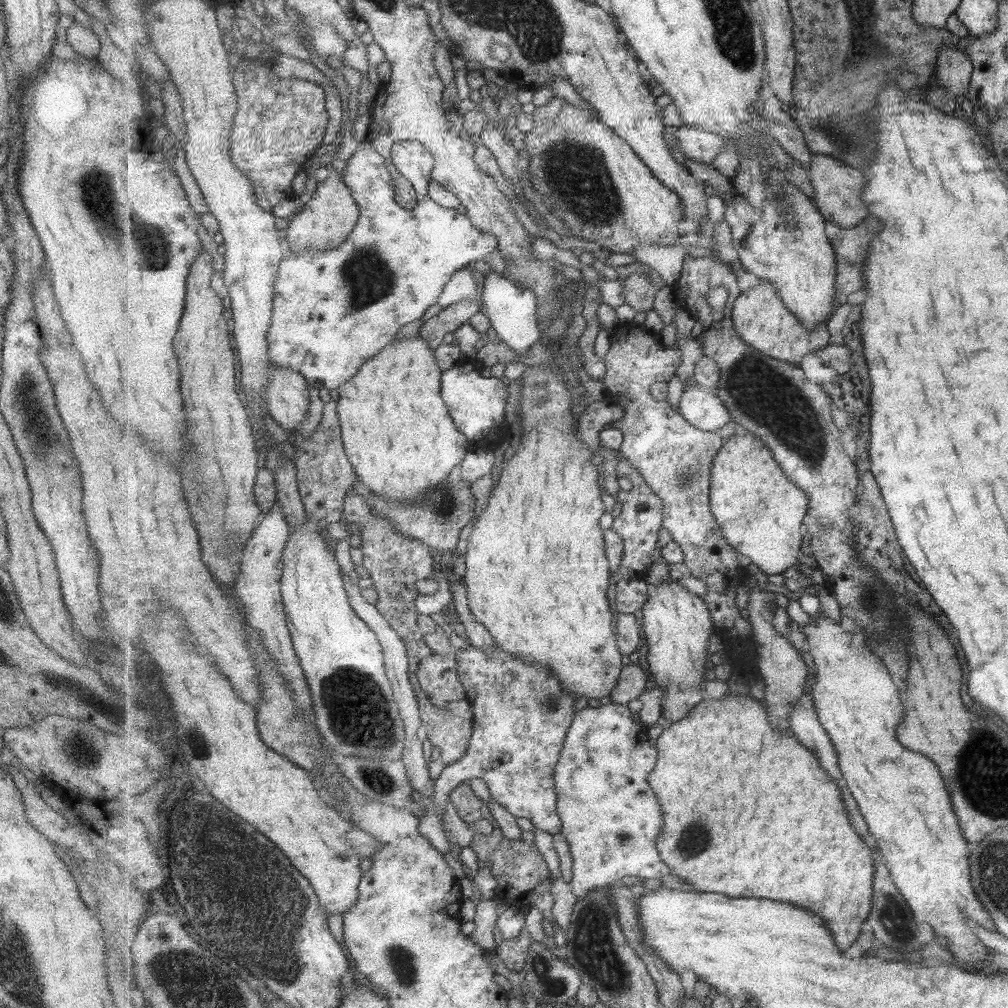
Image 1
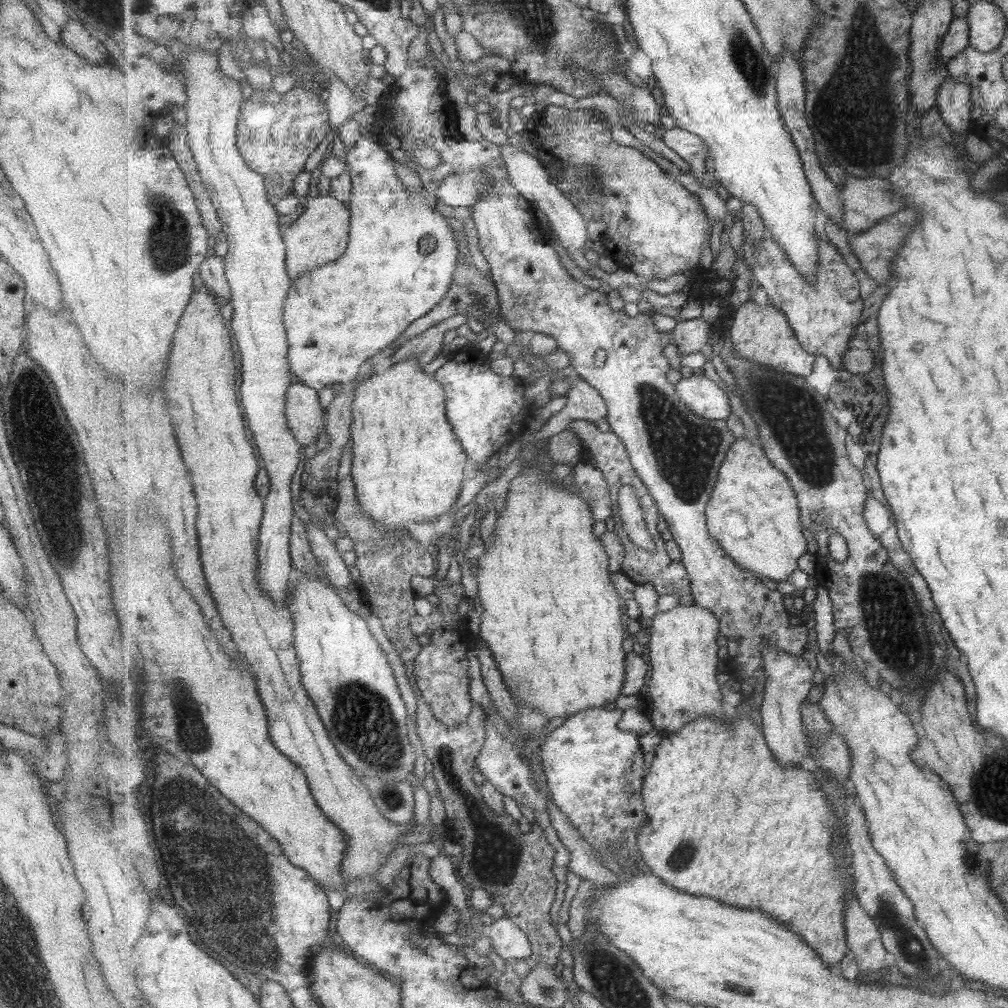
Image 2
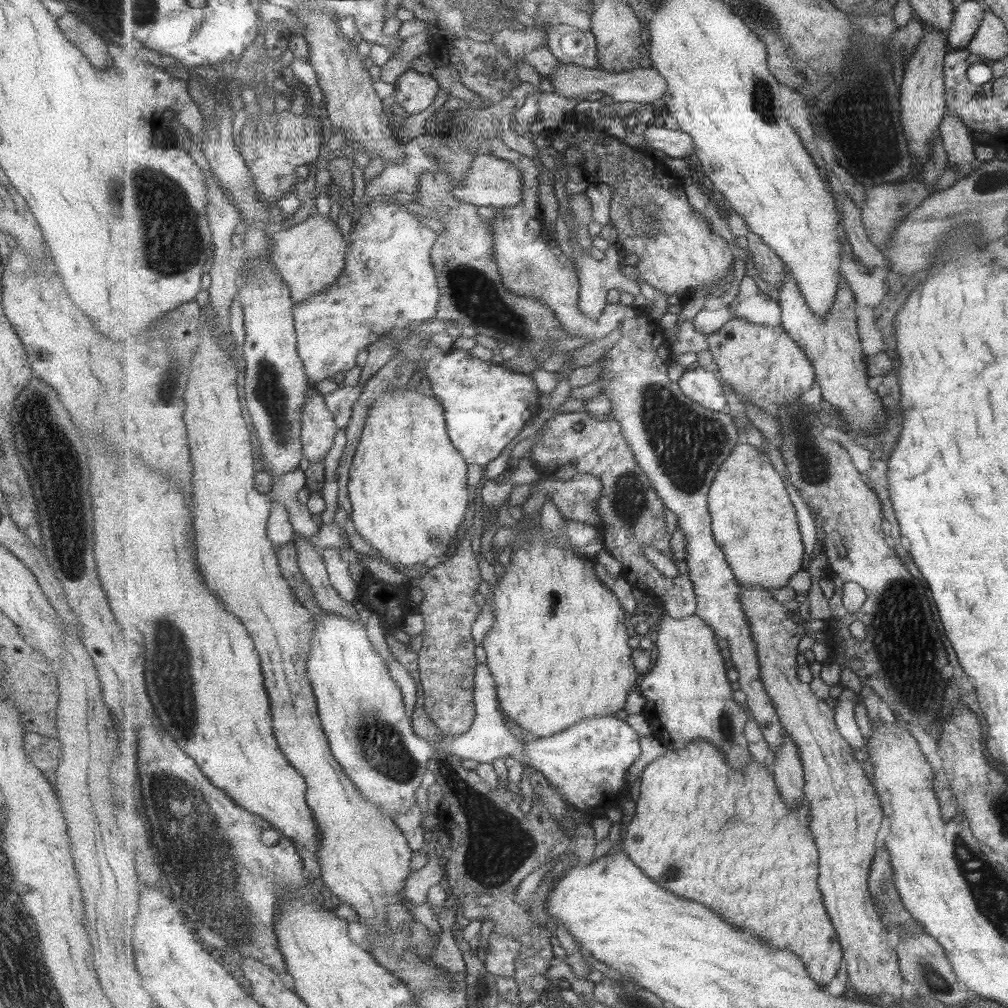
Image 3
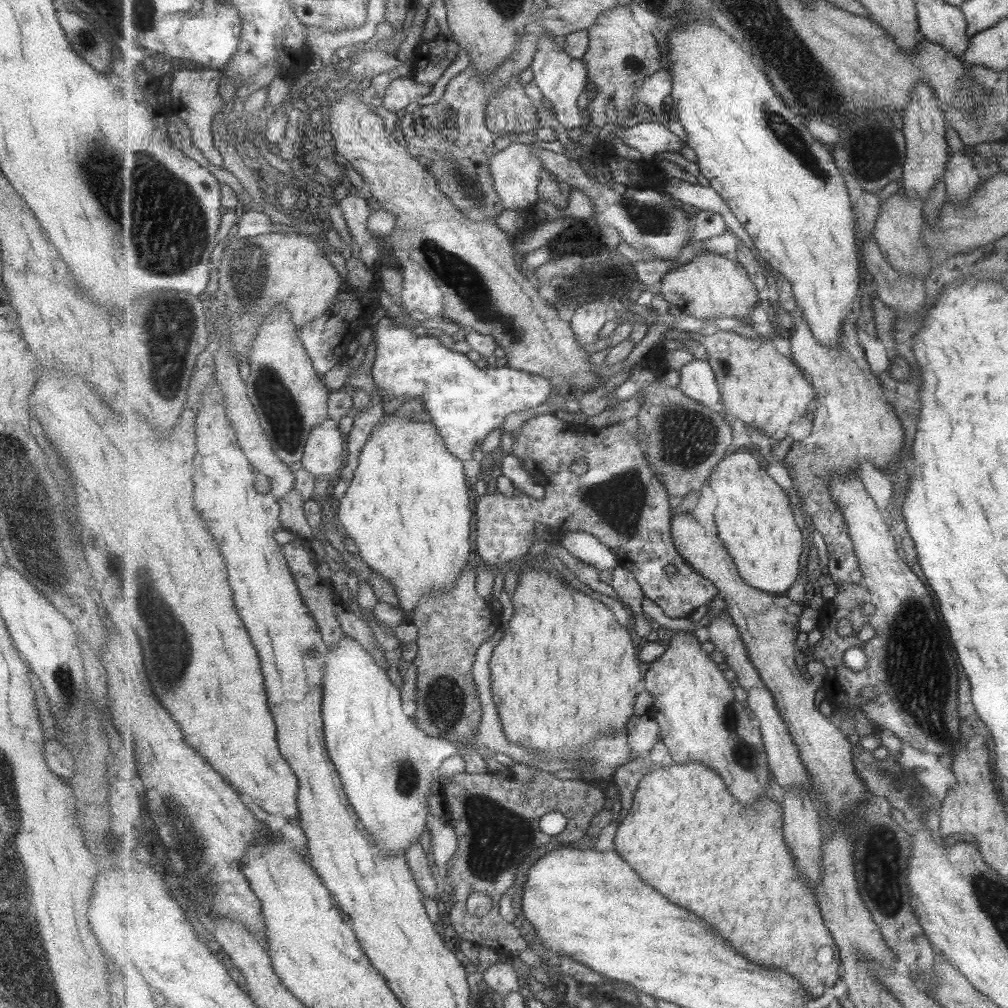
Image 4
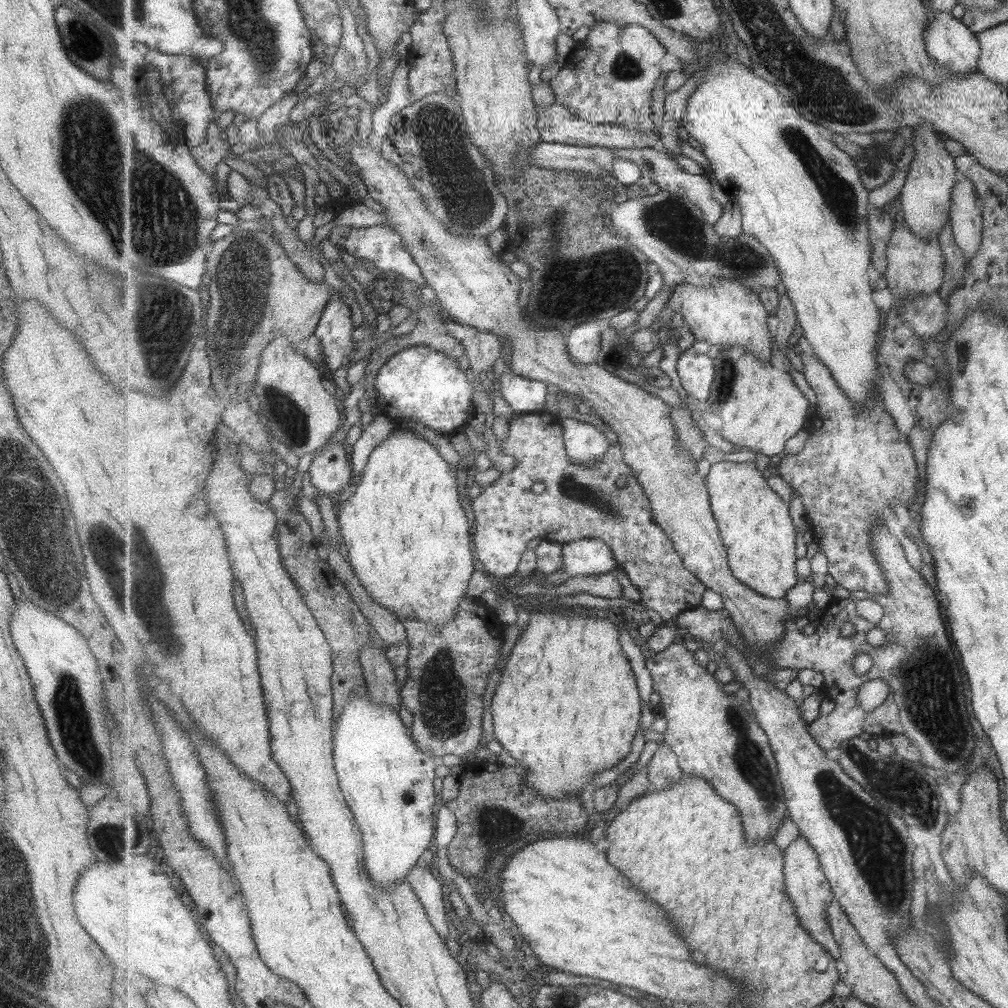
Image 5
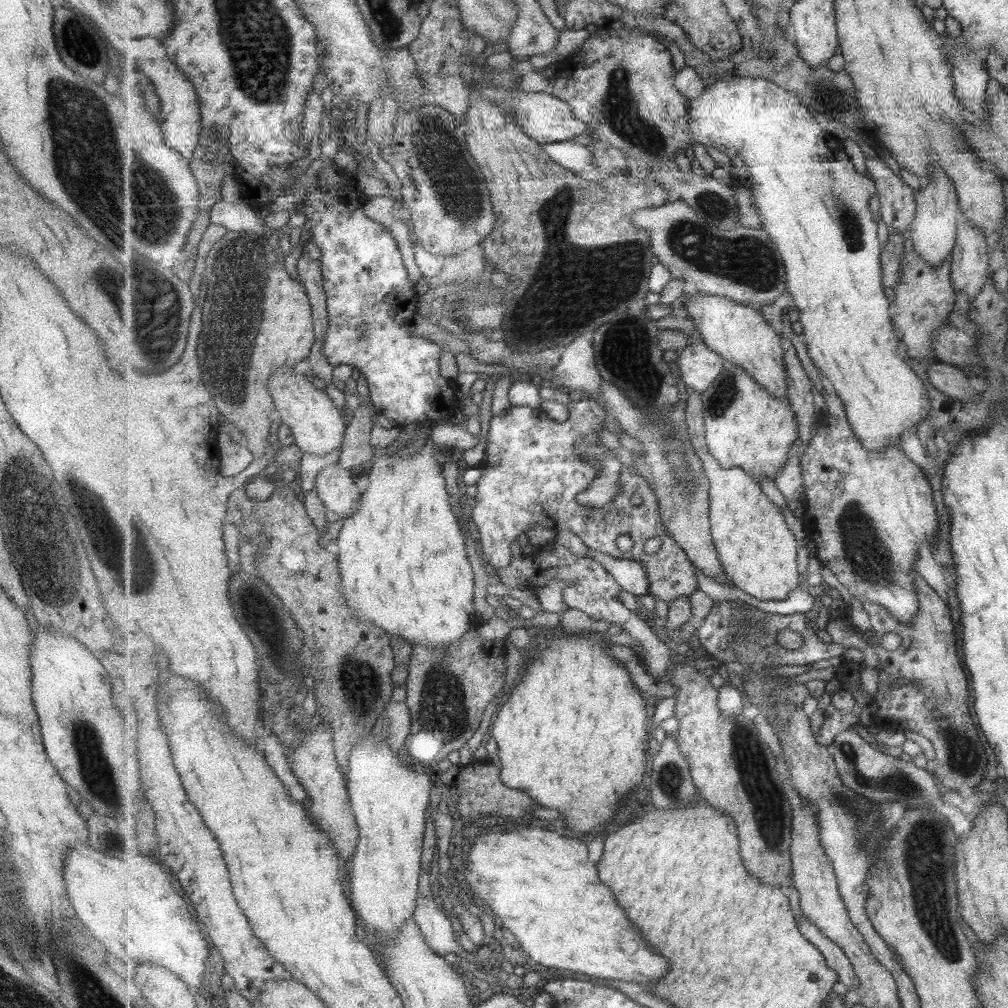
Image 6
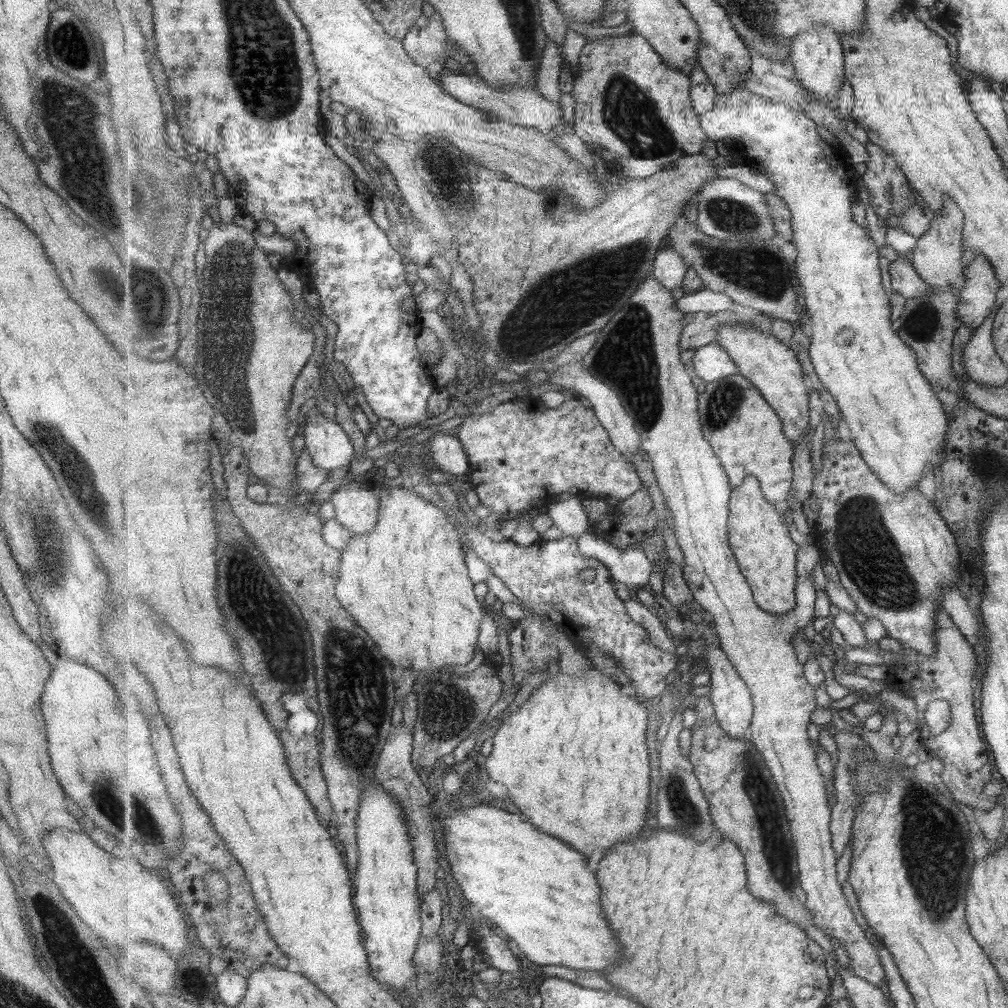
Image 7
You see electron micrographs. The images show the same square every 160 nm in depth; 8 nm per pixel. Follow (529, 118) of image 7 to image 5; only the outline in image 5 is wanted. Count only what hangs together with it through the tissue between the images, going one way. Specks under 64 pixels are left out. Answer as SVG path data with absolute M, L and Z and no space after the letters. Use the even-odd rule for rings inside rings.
M555 103L547 108L538 108L537 126L541 139L547 143L562 143L576 146L601 146L605 148L652 148L659 132L641 133L640 130L625 130L622 126L597 124L585 121L571 114L569 108Z

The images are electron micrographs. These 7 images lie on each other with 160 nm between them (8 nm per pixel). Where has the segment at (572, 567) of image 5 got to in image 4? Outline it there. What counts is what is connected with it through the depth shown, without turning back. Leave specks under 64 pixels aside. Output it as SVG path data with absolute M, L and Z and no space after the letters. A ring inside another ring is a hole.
M585 531L570 532L559 539L559 542L575 558L593 565L599 571L615 569L618 566L617 554L598 536Z

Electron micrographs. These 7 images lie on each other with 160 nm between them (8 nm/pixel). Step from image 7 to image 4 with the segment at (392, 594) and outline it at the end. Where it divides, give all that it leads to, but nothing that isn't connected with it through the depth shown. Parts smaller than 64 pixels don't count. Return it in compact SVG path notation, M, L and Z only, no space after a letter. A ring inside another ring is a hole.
M426 412L425 417L421 420L416 418L407 418L407 416L395 417L393 414L387 415L387 420L377 430L373 431L369 442L364 446L360 456L360 465L354 474L354 479L348 488L347 494L340 498L337 507L337 520L344 526L346 534L351 537L358 546L358 555L371 568L374 573L384 577L393 585L395 593L398 596L404 612L413 612L422 598L432 593L447 593L449 589L455 587L455 583L459 581L459 577L463 575L463 571L467 569L469 564L469 556L471 556L471 524L475 519L475 512L471 510L471 492L467 486L467 476L465 476L465 468L463 461L459 460L446 445L442 434L439 434L438 428L435 426L433 418Z

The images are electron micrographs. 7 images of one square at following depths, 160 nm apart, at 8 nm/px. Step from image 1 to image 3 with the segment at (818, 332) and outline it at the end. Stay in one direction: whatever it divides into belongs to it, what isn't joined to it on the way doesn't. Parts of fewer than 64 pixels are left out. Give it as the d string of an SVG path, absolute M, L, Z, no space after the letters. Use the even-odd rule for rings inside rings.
M738 317L728 322L718 333L707 336L708 350L711 351L713 362L717 365L722 379L742 400L750 400L752 404L766 414L775 416L777 408L800 400L804 393L816 386L816 370L811 360L801 351L798 342L782 327L753 324L746 318Z

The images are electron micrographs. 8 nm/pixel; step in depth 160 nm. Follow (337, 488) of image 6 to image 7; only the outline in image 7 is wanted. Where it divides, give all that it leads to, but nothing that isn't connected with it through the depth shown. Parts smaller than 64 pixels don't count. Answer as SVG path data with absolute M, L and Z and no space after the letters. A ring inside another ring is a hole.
M362 481L344 483L330 501L335 508L335 518L354 535L373 532L378 525L379 497Z

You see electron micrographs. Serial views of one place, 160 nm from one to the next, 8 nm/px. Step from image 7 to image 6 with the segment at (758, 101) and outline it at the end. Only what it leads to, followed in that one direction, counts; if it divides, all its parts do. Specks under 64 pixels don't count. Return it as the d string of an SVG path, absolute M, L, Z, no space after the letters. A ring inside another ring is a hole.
M739 77L730 81L717 81L697 97L695 101L690 102L689 121L691 132L695 136L695 142L713 147L719 152L724 153L730 158L735 170L735 183L743 185L754 190L759 216L763 222L764 228L771 238L776 242L781 251L783 260L787 267L788 290L795 300L795 305L800 310L799 322L803 326L803 339L808 349L808 356L814 363L814 366L824 374L834 386L838 396L845 405L849 422L852 429L856 432L858 439L870 452L880 452L881 448L888 448L894 444L902 444L902 436L910 428L918 428L928 417L930 412L930 398L926 387L925 378L921 378L915 369L909 366L909 359L905 354L904 344L901 337L894 327L892 319L892 305L889 304L889 298L885 296L885 284L882 265L883 248L879 240L879 226L873 220L873 212L869 208L871 196L878 194L878 188L872 178L865 177L857 172L855 164L847 156L843 141L834 138L825 131L823 121L817 116L811 116L807 106L801 104L799 96L795 93L787 92L787 89L779 87L775 82L756 78Z

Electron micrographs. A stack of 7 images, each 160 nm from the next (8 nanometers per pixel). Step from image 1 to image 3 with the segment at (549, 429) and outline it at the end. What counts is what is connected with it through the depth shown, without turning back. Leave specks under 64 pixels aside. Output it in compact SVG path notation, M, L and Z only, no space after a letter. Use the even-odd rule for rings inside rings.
M524 526L523 533L517 537L514 544L514 550L510 556L510 564L507 570L501 574L499 589L492 591L493 600L495 600L495 627L487 633L483 640L483 647L487 654L487 661L491 672L496 680L496 688L498 691L498 700L502 706L502 712L506 713L508 720L512 720L514 724L518 724L530 736L535 739L545 738L559 734L576 724L579 724L584 718L595 718L603 716L611 716L621 712L627 704L629 692L638 689L641 682L640 672L634 663L634 649L629 645L629 632L625 626L625 610L621 601L609 591L607 586L603 585L595 573L595 557L583 556L579 554L576 547L569 547L565 538L559 536L555 543L549 545L545 539L541 527Z

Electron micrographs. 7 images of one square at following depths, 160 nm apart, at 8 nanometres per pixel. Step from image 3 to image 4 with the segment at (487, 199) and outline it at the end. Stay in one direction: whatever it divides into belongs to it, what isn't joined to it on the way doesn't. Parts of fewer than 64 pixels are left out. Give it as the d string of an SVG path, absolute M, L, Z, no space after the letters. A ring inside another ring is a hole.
M511 144L506 149L495 153L491 159L491 172L494 174L496 189L511 211L529 211L538 205L540 195L538 188L542 181L544 164L531 144Z

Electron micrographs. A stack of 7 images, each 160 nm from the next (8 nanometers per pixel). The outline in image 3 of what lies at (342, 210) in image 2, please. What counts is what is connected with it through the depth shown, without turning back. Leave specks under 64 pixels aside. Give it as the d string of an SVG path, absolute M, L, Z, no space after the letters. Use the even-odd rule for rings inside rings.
M328 214L311 218L295 228L271 233L271 237L268 260L291 289L295 305L337 284L346 269L347 242Z

